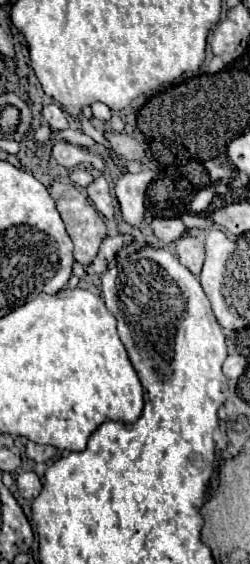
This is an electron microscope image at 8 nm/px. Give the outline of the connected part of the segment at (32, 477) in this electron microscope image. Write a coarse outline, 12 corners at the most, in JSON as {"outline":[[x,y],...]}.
{"outline":[[19,472],[17,492],[33,500],[41,492],[35,472]]}

